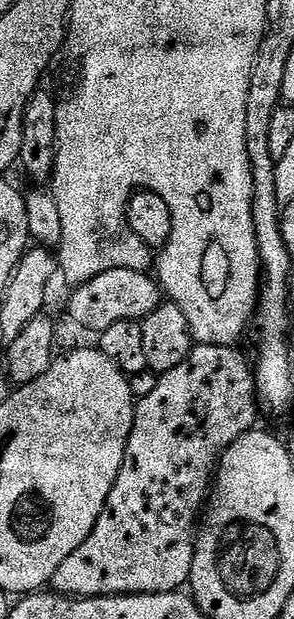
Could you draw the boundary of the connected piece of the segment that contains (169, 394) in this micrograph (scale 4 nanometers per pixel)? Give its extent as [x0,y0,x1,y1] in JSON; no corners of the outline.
[52,344,260,598]

